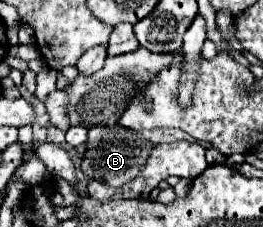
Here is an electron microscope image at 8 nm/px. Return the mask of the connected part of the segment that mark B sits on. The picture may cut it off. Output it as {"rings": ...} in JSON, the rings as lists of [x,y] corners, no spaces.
{"rings":[[[118,124],[98,126],[88,130],[86,152],[80,168],[90,180],[102,180],[112,188],[118,188],[124,186],[124,182],[130,182],[130,178],[138,176],[138,170],[142,170],[142,166],[148,162],[152,148],[154,144],[148,138],[144,138],[140,132],[126,130],[124,126]]]}

